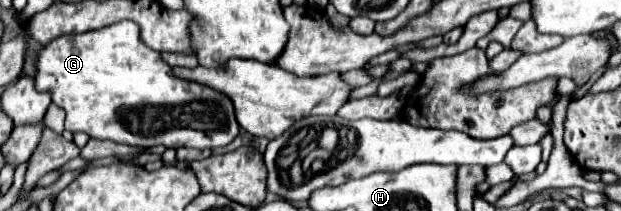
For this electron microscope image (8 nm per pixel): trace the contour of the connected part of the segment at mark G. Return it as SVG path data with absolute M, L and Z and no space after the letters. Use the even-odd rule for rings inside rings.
M129 20L77 36L57 36L53 44L41 46L35 56L35 88L39 92L49 92L51 100L65 110L65 130L85 132L97 140L113 140L143 148L163 144L167 148L187 146L213 150L235 138L237 120L229 98L209 86L175 78L171 66L161 60L159 52L147 48L139 40L137 24Z

